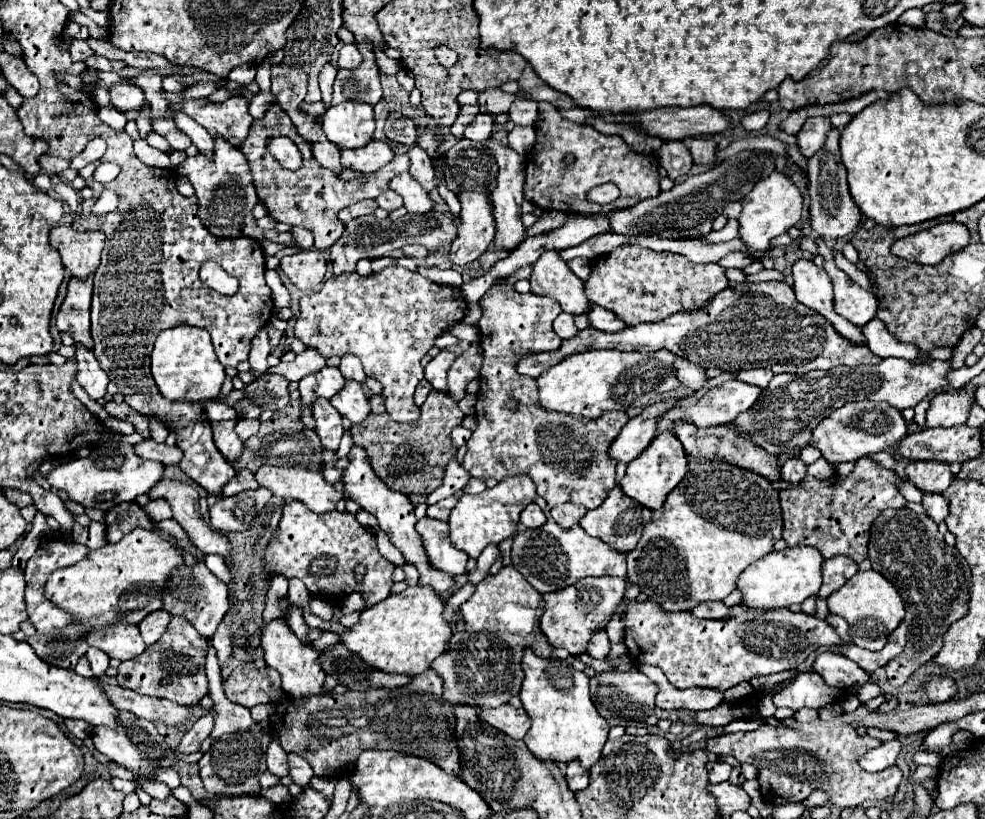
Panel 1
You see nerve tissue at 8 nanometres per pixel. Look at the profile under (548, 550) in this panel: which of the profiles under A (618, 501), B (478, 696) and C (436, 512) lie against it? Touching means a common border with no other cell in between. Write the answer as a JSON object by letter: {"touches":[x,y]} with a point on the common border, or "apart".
{"A":{"touches":[601,539]},"B":{"touches":[526,579]},"C":"apart"}

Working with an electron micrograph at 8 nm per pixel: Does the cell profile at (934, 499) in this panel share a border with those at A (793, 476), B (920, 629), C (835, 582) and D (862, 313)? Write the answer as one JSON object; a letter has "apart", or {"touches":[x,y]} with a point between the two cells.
{"A":"apart","B":{"touches":[931,518]},"C":"apart","D":"apart"}

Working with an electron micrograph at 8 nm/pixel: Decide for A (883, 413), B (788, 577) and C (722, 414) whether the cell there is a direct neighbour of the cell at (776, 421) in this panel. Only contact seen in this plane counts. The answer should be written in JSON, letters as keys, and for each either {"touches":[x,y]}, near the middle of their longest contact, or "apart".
{"A":{"touches":[849,402]},"B":"apart","C":{"touches":[750,407]}}

